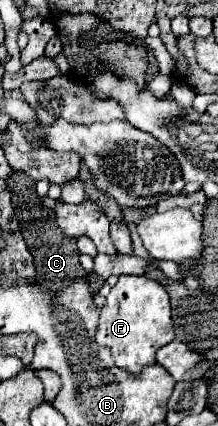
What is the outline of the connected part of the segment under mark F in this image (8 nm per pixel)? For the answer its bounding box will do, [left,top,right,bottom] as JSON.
[96,276,174,374]

